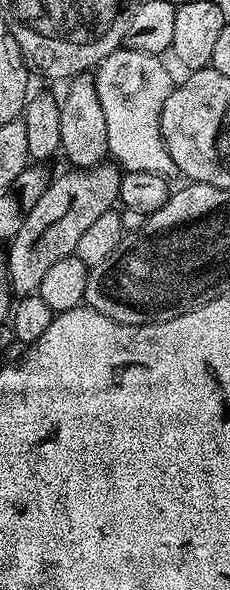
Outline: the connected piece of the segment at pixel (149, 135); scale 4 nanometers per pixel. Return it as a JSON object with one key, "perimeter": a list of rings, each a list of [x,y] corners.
{"perimeter":[[[122,47],[114,51],[117,57],[129,57],[129,165],[133,165],[130,171],[149,171],[151,175],[157,175],[166,179],[178,176],[177,165],[169,165],[171,155],[165,157],[167,150],[161,153],[165,141],[157,141],[161,136],[161,116],[157,109],[163,111],[161,97],[165,95],[165,89],[172,91],[175,87],[175,77],[172,72],[161,73],[157,69],[157,62],[162,58],[152,53],[144,53],[141,49]]]}

